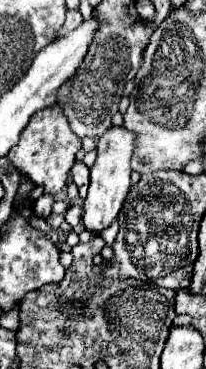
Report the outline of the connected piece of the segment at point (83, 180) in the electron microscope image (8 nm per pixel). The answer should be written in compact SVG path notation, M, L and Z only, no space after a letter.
M75 162L73 170L71 170L71 176L73 176L73 182L79 188L79 196L85 198L87 196L87 188L89 188L89 168L83 162Z

